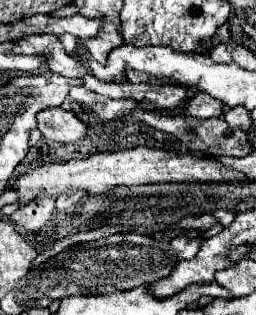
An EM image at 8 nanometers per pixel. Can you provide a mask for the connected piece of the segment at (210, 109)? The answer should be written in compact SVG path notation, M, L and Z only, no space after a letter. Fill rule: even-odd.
M198 92L194 100L190 100L184 116L196 116L196 118L218 118L224 112L224 104L214 100L212 96Z

